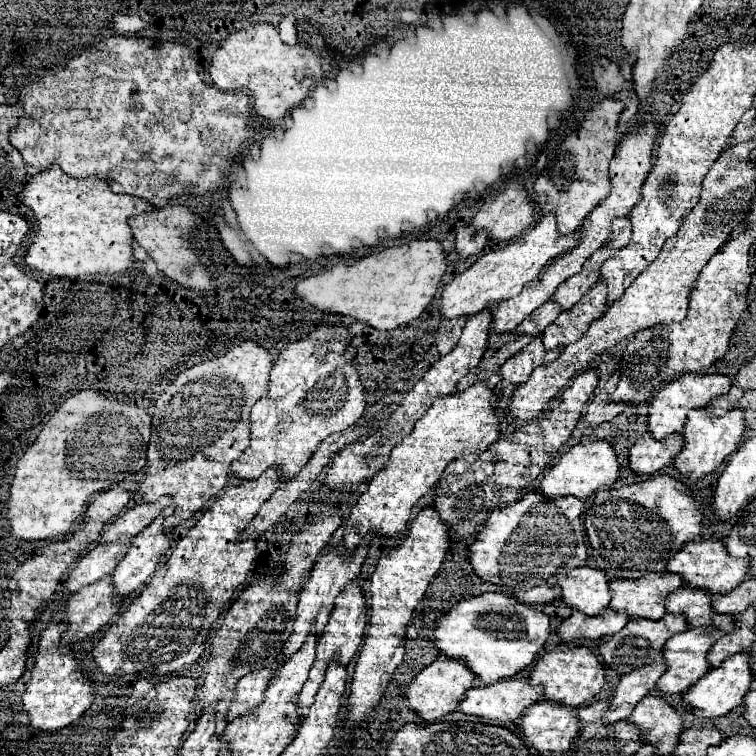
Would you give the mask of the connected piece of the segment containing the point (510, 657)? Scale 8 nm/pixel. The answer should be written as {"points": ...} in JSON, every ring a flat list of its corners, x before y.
{"points":[[487,592,453,606,449,614,437,622,431,638,445,656,465,658,467,666,479,676,481,684,493,684,527,668,545,646,549,628,549,616,541,610,535,610,533,606,505,594]]}

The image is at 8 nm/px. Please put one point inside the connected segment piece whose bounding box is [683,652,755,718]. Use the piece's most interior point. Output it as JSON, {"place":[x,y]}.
{"place":[723,688]}

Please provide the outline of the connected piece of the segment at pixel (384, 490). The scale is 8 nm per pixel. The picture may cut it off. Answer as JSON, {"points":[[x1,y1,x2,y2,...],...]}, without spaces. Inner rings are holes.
{"points":[[475,382,465,392,439,398,431,404,423,418,415,422,411,434,391,450,387,466,369,482,367,490,359,496,357,504,353,506,343,536,343,546,347,552,355,552,355,548,363,542,365,534,403,534,407,530,413,506,437,484,445,466,461,454,483,452,491,442,499,438,495,398,495,392,491,392,485,382]]}

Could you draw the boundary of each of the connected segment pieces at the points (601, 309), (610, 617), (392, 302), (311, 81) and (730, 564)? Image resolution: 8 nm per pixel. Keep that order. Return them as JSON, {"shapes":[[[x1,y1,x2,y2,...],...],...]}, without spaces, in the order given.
{"shapes":[[[597,282,575,306,573,310,565,310,551,322,541,340,547,350,567,346,579,340,581,334,587,332,589,322,601,318,607,312,607,286,605,282]],[[607,608,599,616,587,616,583,612,575,610,567,620,563,620,557,634,561,636,563,642,575,640,575,638,593,638,593,640,597,640,597,638,619,632,627,624,627,620,629,620,627,614,623,614,619,610,611,610,611,608]],[[415,240,363,256,355,264,337,264,323,274,303,278,293,292,319,310,355,318,377,330,395,330,421,316,435,296,445,268,443,248,435,240]],[[263,22,249,30,231,32,215,52,209,74,215,86,221,90,249,88,255,110,267,120,279,120,297,108,313,90,313,86,321,82,323,68,313,48,303,44,289,46,281,42,277,28]],[[707,538,701,542,685,542,683,548,667,562,667,570,679,574,683,582,691,588,705,588,713,594,723,594,739,586,739,582,749,578,751,558,733,558,727,552,727,546,719,538]]]}

